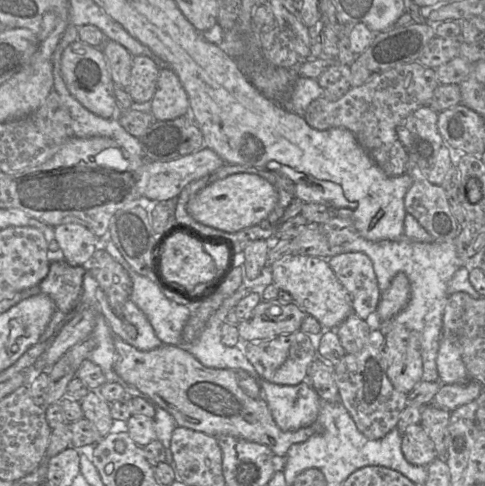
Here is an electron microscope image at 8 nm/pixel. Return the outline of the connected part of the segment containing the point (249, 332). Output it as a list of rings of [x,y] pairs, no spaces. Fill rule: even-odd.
[[[278,299],[262,300],[249,319],[238,326],[240,338],[245,342],[273,339],[300,330],[306,313],[295,303],[283,304]]]

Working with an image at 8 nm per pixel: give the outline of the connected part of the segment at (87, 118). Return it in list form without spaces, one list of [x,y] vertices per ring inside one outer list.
[[[69,24],[64,31],[61,39],[52,54],[52,75],[53,75],[53,90],[59,95],[62,103],[69,111],[72,120],[72,129],[74,137],[77,138],[90,138],[95,136],[103,136],[114,140],[123,150],[129,155],[135,157],[143,157],[141,144],[139,139],[130,135],[118,122],[117,118],[104,119],[101,118],[86,108],[84,108],[69,92],[61,74],[61,58],[63,51],[72,43],[78,41],[77,27]]]

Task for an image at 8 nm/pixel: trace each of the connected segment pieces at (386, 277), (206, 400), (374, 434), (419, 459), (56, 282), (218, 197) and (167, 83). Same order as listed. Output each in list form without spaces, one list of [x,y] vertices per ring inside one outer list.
[[[361,236],[356,237],[352,241],[342,244],[343,252],[362,252],[366,254],[372,264],[380,292],[385,291],[396,274],[403,272],[409,279],[411,285],[410,299],[406,307],[401,310],[389,322],[381,323],[383,326],[404,326],[410,330],[414,330],[419,335],[420,349],[423,364],[422,381],[437,382],[439,375],[437,371],[437,354],[439,350],[440,340],[442,338],[442,322],[443,314],[448,300],[447,287],[448,283],[455,274],[455,272],[464,265],[464,262],[459,258],[454,241],[431,243],[417,242],[409,240],[405,237],[397,240],[381,240],[370,241]]]
[[[115,336],[114,346],[115,372],[171,414],[179,427],[216,438],[229,435],[266,445],[280,461],[284,460],[290,446],[316,433],[316,421],[295,431],[281,430],[264,398],[251,398],[242,390],[236,370],[205,367],[192,354],[174,345],[163,344],[150,351],[140,351]]]
[[[374,327],[366,345],[357,353],[346,353],[334,367],[339,402],[346,408],[358,430],[370,440],[381,439],[393,430],[407,406],[407,394],[396,390],[387,376],[384,343],[383,329]]]
[[[420,423],[408,428],[401,439],[401,450],[407,462],[415,466],[428,466],[436,459],[433,441]]]
[[[65,260],[55,261],[50,263],[48,274],[38,287],[54,301],[57,310],[69,314],[73,302],[83,291],[83,277],[86,273],[84,266],[73,267]]]
[[[236,173],[217,180],[198,192],[189,200],[187,211],[203,225],[234,233],[259,225],[275,208],[277,201],[278,193],[270,182],[258,175]]]
[[[161,66],[156,92],[150,101],[150,113],[156,121],[189,116],[189,99],[177,75]]]

